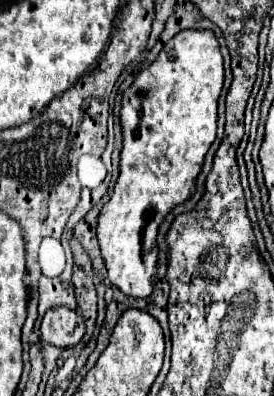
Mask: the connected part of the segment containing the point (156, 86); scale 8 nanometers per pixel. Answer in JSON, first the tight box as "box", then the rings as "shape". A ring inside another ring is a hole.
{"box":[98,30,224,298],"shape":[[[180,30],[164,48],[158,58],[146,68],[138,70],[132,86],[124,92],[122,100],[122,134],[124,146],[120,154],[120,176],[114,186],[112,198],[98,216],[98,242],[106,262],[108,278],[126,296],[148,298],[156,282],[158,250],[156,236],[166,214],[186,202],[196,192],[196,180],[204,164],[204,156],[216,138],[216,106],[224,84],[224,58],[220,44],[212,30]]]}

